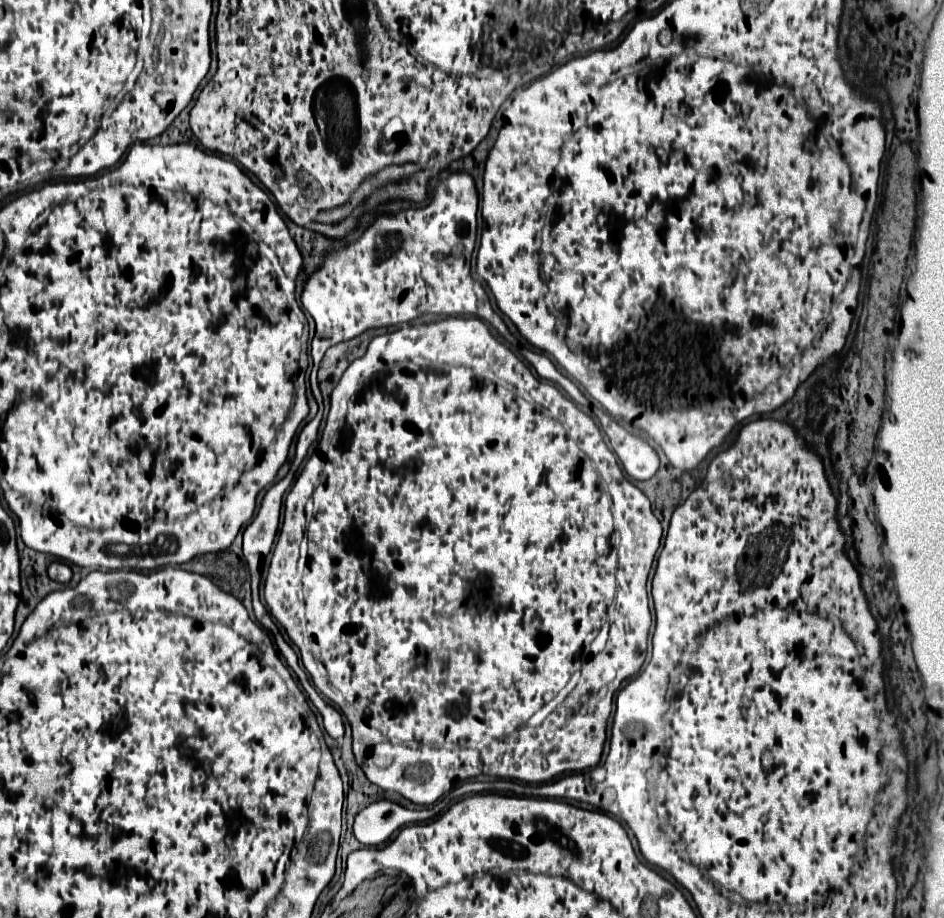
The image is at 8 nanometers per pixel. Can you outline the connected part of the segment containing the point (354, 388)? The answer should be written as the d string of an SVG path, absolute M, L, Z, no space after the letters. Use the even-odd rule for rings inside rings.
M448 316L442 320L430 322L430 324L406 324L396 332L388 332L388 334L372 338L366 354L348 366L348 370L342 375L338 386L334 388L330 397L326 428L322 432L318 446L316 446L316 452L308 460L306 468L296 478L290 489L291 492L285 498L284 520L280 534L278 534L274 554L272 554L272 564L270 564L270 572L266 578L266 586L264 586L264 598L266 598L270 612L284 626L288 638L298 646L300 658L304 662L304 668L312 676L314 686L326 698L330 698L342 710L342 714L348 718L348 722L352 726L352 740L354 740L352 750L354 750L356 762L364 770L366 778L372 784L380 786L382 790L394 790L394 792L402 794L404 798L412 800L414 804L430 806L442 794L450 792L456 784L460 784L462 780L468 780L468 778L474 778L480 774L538 784L538 782L548 782L562 772L580 772L580 770L586 770L586 768L592 768L598 764L600 754L602 754L602 746L606 740L606 722L608 722L608 716L612 710L612 696L620 688L624 678L628 678L640 670L640 666L644 664L644 658L646 658L646 640L648 640L648 630L650 630L650 608L648 608L646 580L648 580L648 574L650 574L650 568L654 562L654 554L656 554L656 550L660 546L660 538L662 538L662 526L660 526L658 518L652 514L650 500L642 492L642 490L648 490L649 479L634 480L634 478L630 478L616 454L610 452L608 446L604 444L600 428L594 424L594 420L590 416L586 416L584 412L580 412L568 398L562 398L558 388L554 388L548 382L536 380L532 376L530 368L522 360L518 360L504 344L500 344L490 334L490 330L486 328L486 324L482 320ZM311 497L312 502L314 502L314 516L310 520L308 534L305 534L307 527L306 505ZM304 536L306 536L306 552L300 550Z

